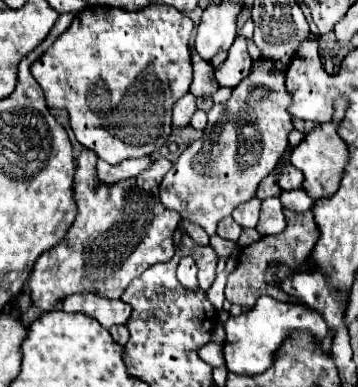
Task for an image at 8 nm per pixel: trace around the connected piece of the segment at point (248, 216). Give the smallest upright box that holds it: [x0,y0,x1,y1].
[232,200,260,228]

